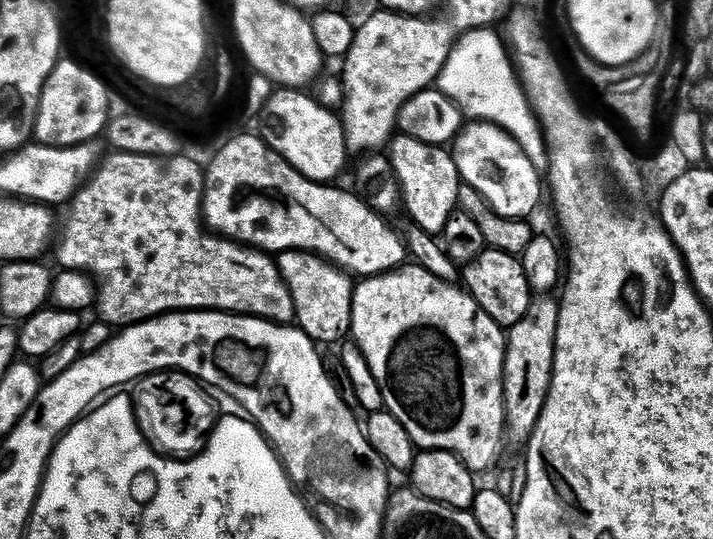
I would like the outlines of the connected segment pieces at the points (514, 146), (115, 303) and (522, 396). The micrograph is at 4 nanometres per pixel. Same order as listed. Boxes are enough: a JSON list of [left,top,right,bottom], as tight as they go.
[[454,123,541,220],[99,232,296,330],[504,294,560,445]]

